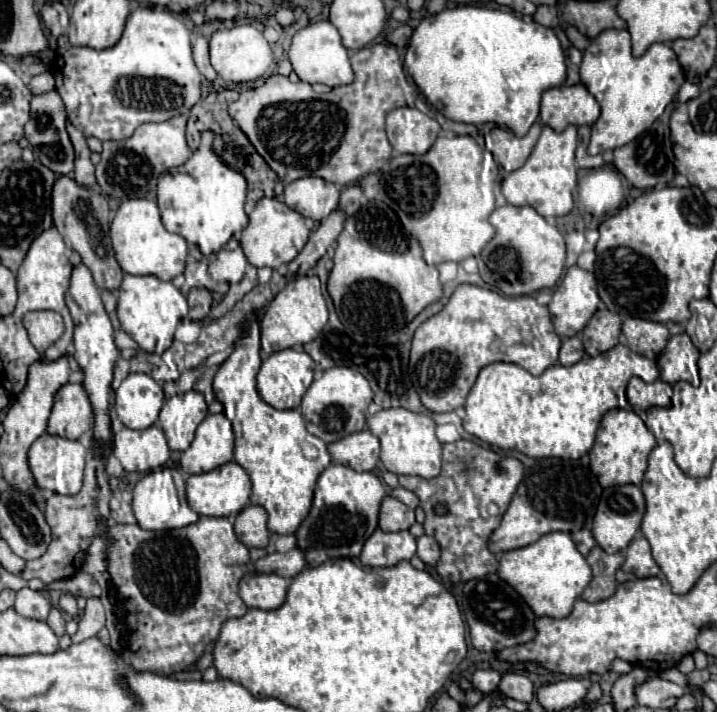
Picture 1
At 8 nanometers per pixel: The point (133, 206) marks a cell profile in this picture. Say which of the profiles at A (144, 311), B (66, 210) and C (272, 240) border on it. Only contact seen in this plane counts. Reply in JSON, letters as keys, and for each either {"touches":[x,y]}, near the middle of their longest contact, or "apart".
{"A":{"touches":[148,274]},"B":{"touches":[112,246]},"C":"apart"}

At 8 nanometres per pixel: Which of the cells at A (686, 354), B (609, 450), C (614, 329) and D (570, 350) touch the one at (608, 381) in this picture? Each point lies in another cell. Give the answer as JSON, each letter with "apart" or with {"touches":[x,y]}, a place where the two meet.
{"A":{"touches":[658,369]},"B":{"touches":[600,422]},"C":{"touches":[605,351]},"D":{"touches":[572,364]}}

